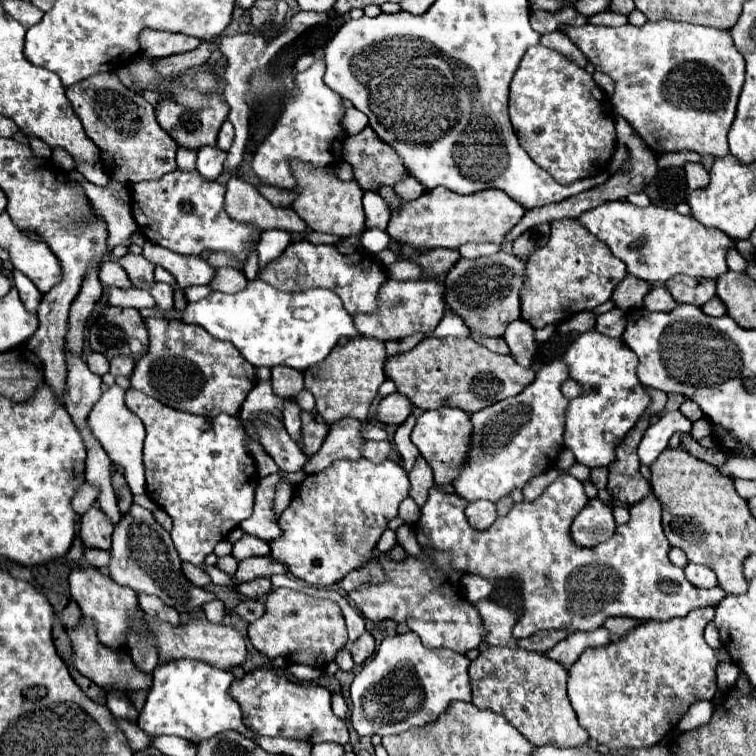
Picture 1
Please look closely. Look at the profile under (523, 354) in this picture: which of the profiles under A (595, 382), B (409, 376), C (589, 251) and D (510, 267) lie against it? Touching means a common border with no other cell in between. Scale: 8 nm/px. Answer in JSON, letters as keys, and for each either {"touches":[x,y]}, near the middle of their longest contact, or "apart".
{"A":"apart","B":{"touches":[519,363]},"C":{"touches":[527,322]},"D":{"touches":[508,324]}}

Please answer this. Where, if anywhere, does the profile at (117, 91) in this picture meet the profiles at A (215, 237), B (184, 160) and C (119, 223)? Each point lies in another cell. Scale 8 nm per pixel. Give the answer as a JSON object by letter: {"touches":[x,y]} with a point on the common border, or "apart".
{"A":{"touches":[153,179]},"B":{"touches":[175,158]},"C":{"touches":[120,181]}}

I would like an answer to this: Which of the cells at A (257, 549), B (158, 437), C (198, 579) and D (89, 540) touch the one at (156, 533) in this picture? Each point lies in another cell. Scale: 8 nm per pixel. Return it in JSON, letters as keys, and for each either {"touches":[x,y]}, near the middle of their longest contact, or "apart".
{"A":"apart","B":{"touches":[174,547]},"C":{"touches":[191,581]},"D":{"touches":[111,537]}}

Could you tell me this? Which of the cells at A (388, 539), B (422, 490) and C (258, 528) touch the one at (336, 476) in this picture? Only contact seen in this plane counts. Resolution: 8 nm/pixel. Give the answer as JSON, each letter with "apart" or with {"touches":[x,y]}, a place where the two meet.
{"A":{"touches":[380,537]},"B":{"touches":[409,483]},"C":{"touches":[279,530]}}

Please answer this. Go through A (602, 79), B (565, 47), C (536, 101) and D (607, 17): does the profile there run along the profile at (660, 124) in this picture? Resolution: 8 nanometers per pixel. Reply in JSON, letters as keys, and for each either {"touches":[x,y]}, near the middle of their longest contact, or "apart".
{"A":{"touches":[610,77]},"B":{"touches":[574,43]},"C":{"touches":[612,106]},"D":{"touches":[607,25]}}

